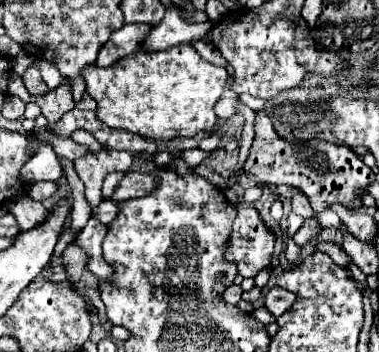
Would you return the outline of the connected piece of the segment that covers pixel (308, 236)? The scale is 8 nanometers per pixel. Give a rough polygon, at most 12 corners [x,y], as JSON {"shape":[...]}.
{"shape":[[306,219],[294,233],[296,245],[306,245],[322,229],[314,219]]}

